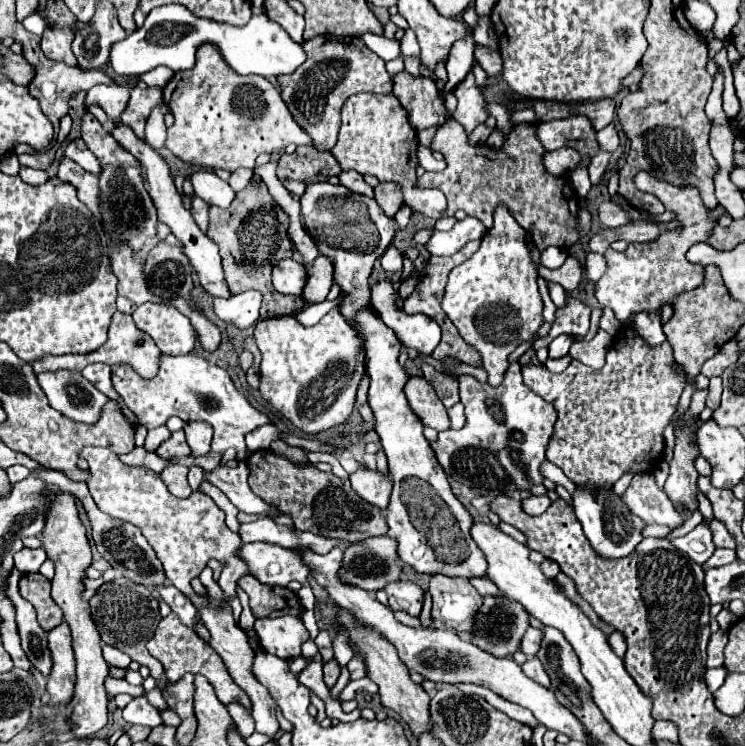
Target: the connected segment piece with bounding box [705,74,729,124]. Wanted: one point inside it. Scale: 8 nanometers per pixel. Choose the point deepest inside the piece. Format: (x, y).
(714, 111)

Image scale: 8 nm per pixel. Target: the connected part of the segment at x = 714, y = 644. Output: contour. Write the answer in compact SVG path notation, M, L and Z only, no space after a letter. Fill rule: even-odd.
M723 630L711 634L709 646L707 646L707 668L719 668L723 666L723 648L727 644L727 634Z

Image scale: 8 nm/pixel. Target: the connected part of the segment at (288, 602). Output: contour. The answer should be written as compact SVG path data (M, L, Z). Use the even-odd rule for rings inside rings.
M243 576L237 582L251 600L251 610L255 618L277 618L283 614L301 616L301 604L293 590L279 588L279 586L267 586L253 576Z

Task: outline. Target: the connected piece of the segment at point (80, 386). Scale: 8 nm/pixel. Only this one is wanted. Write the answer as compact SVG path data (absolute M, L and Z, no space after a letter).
M45 372L37 374L37 380L51 408L75 422L95 424L103 404L109 400L81 372Z

